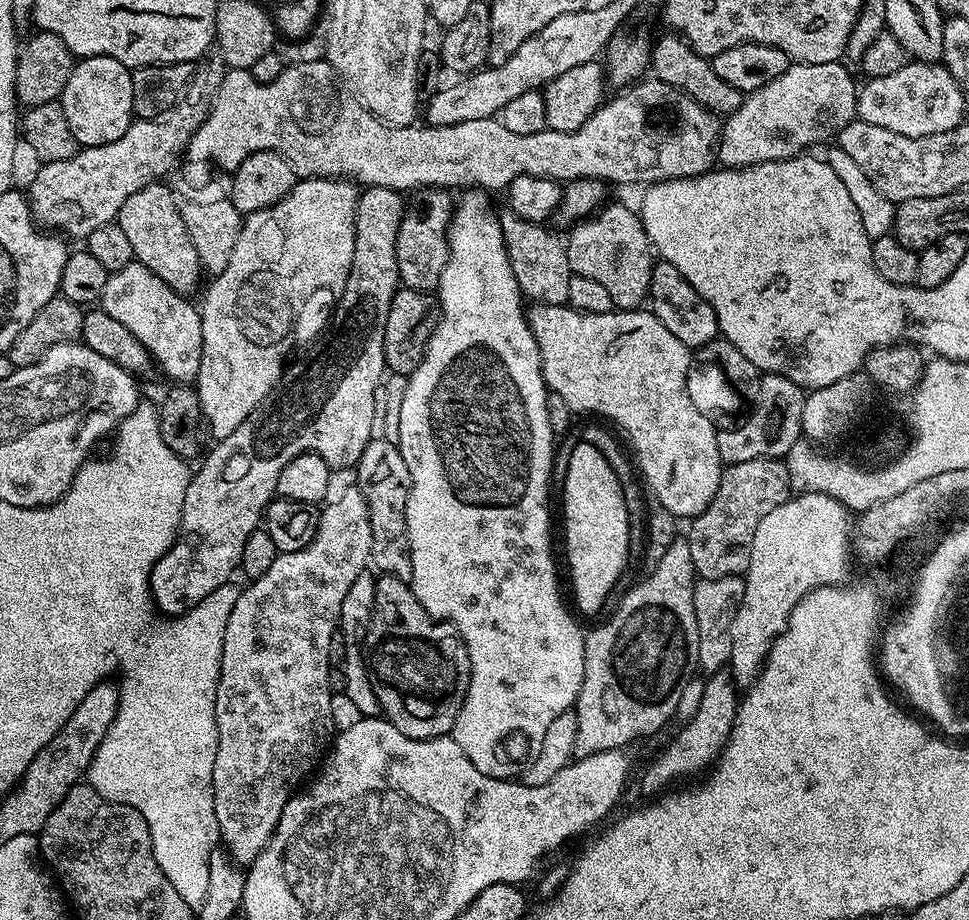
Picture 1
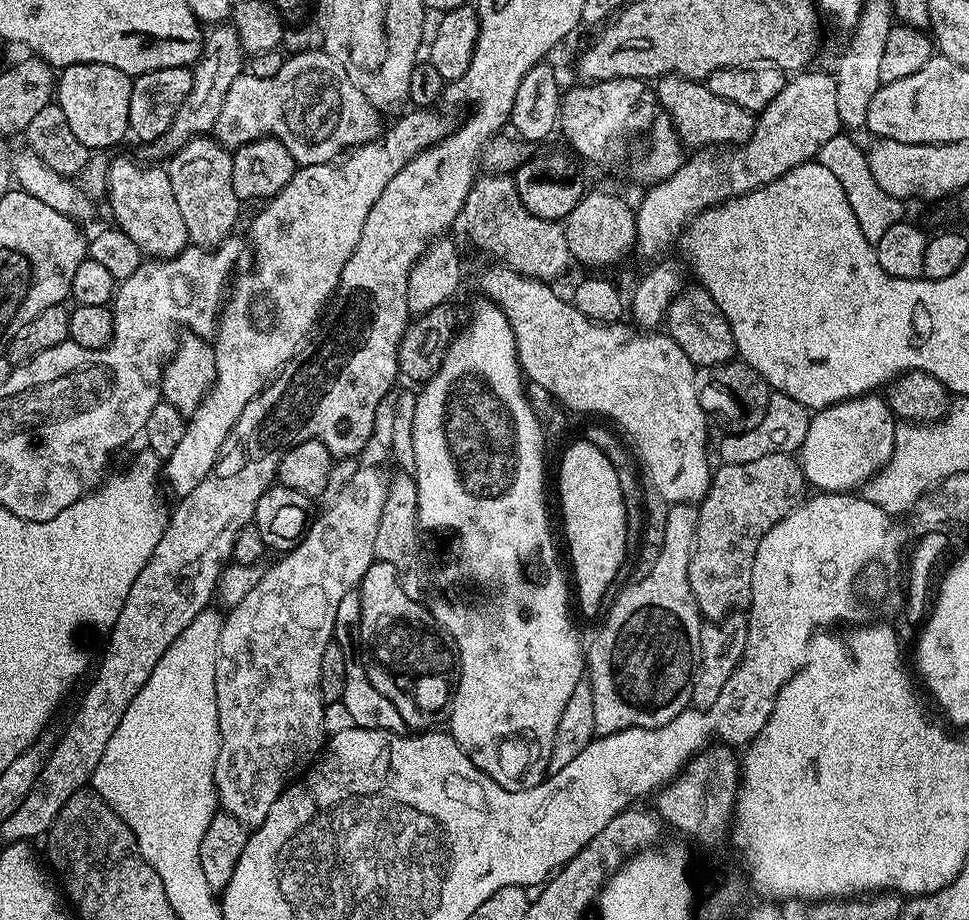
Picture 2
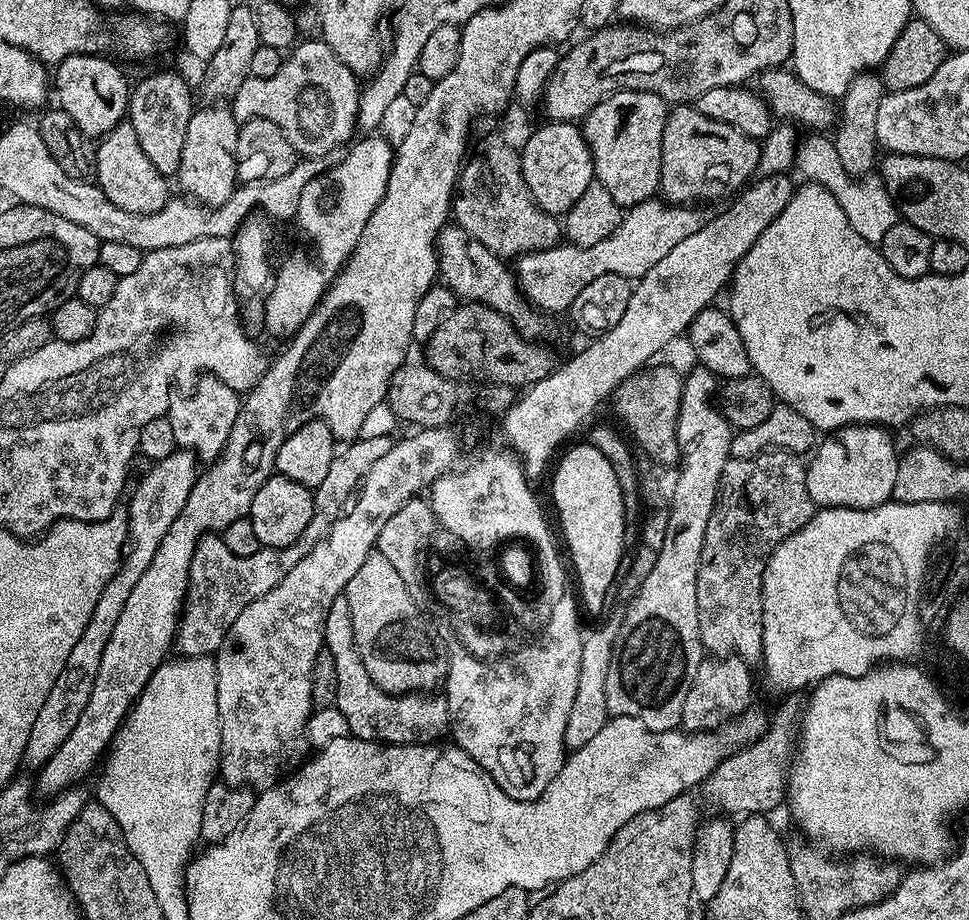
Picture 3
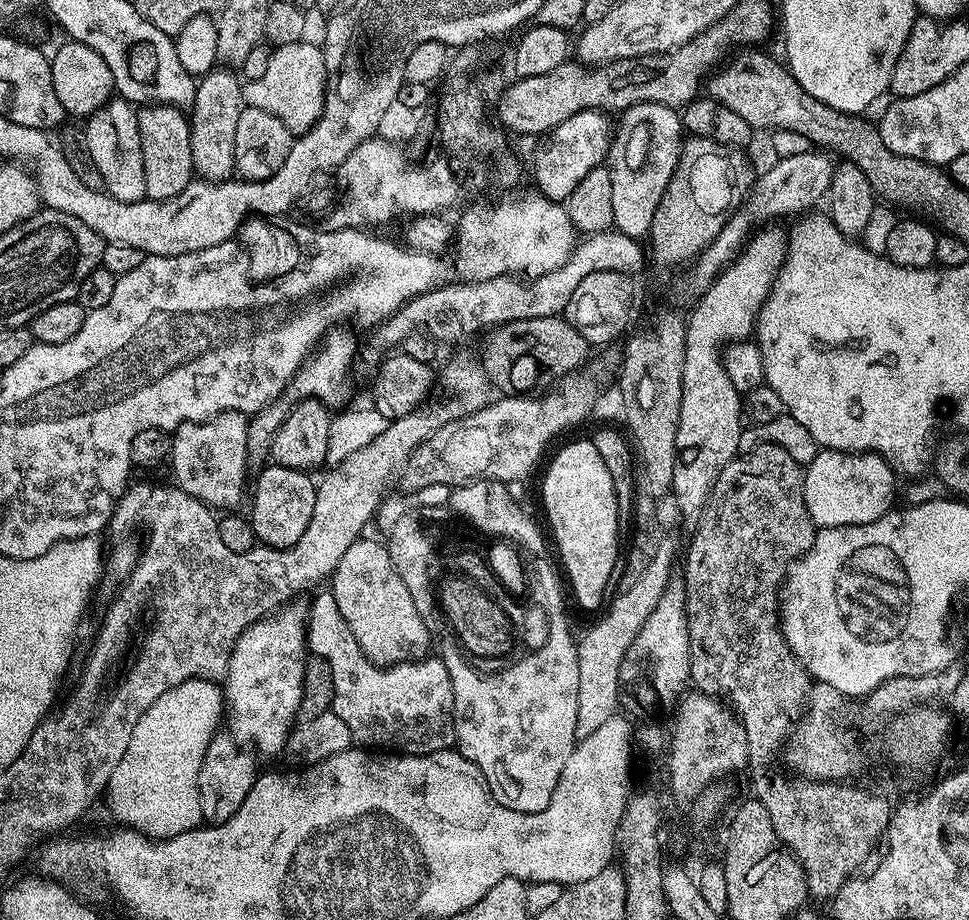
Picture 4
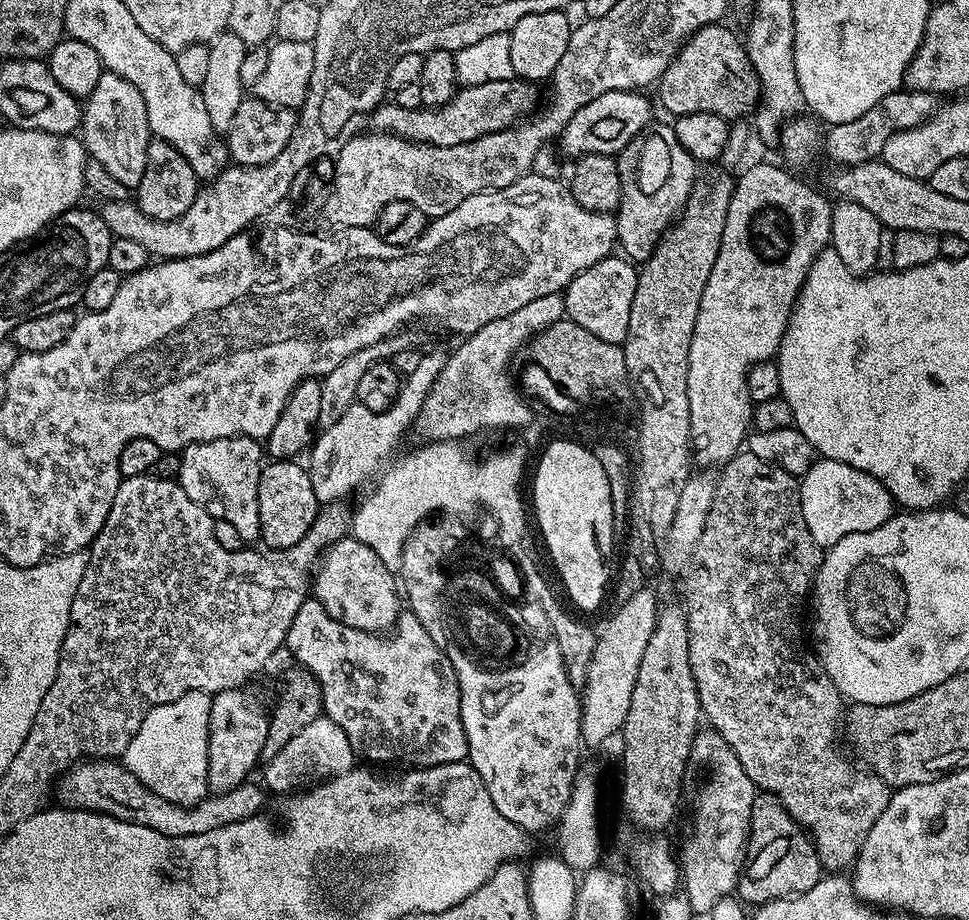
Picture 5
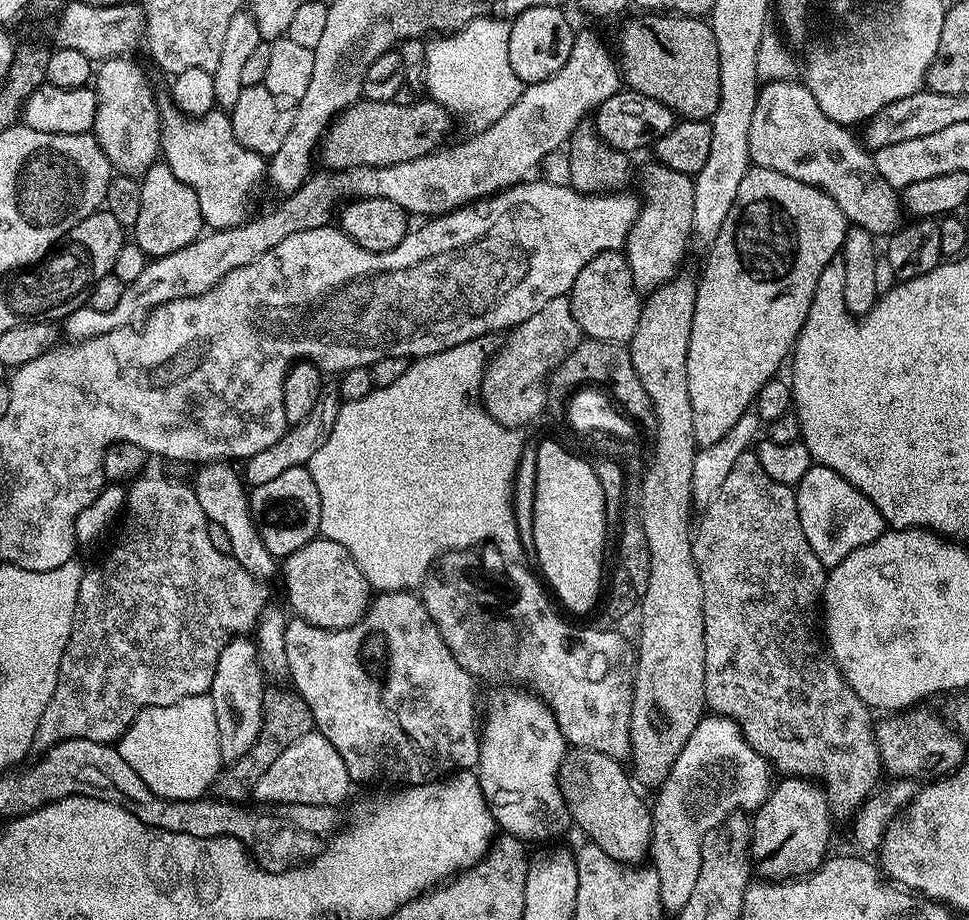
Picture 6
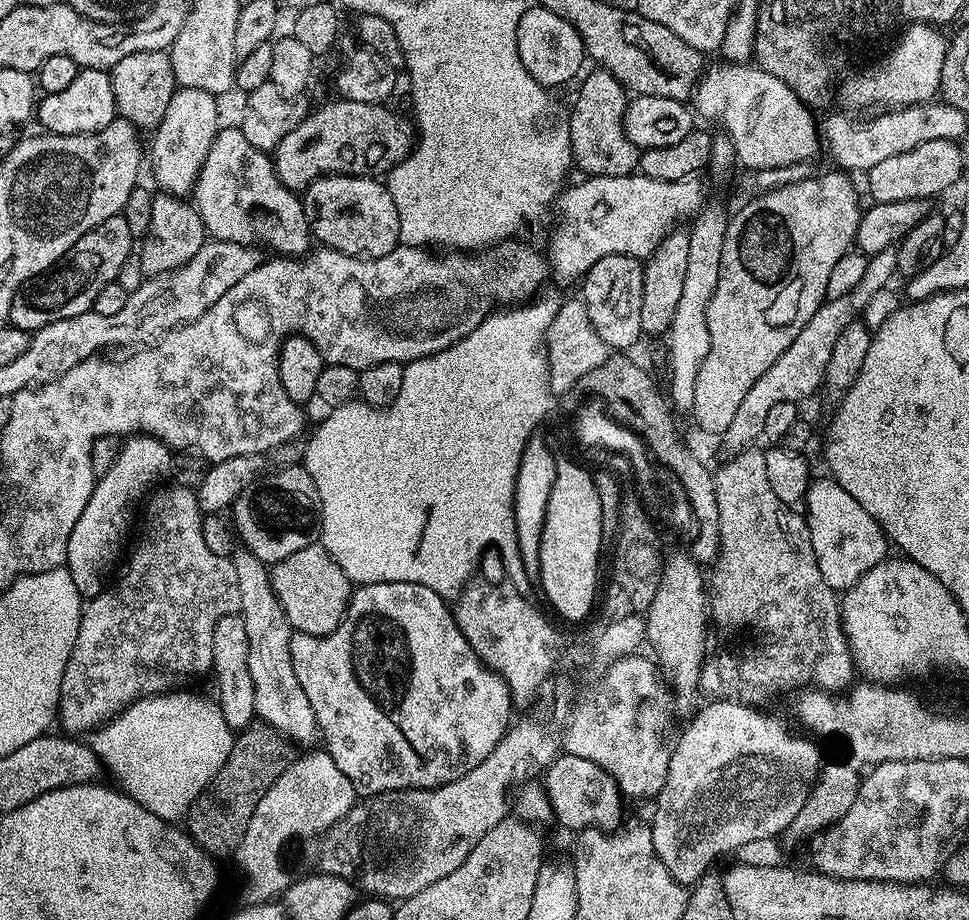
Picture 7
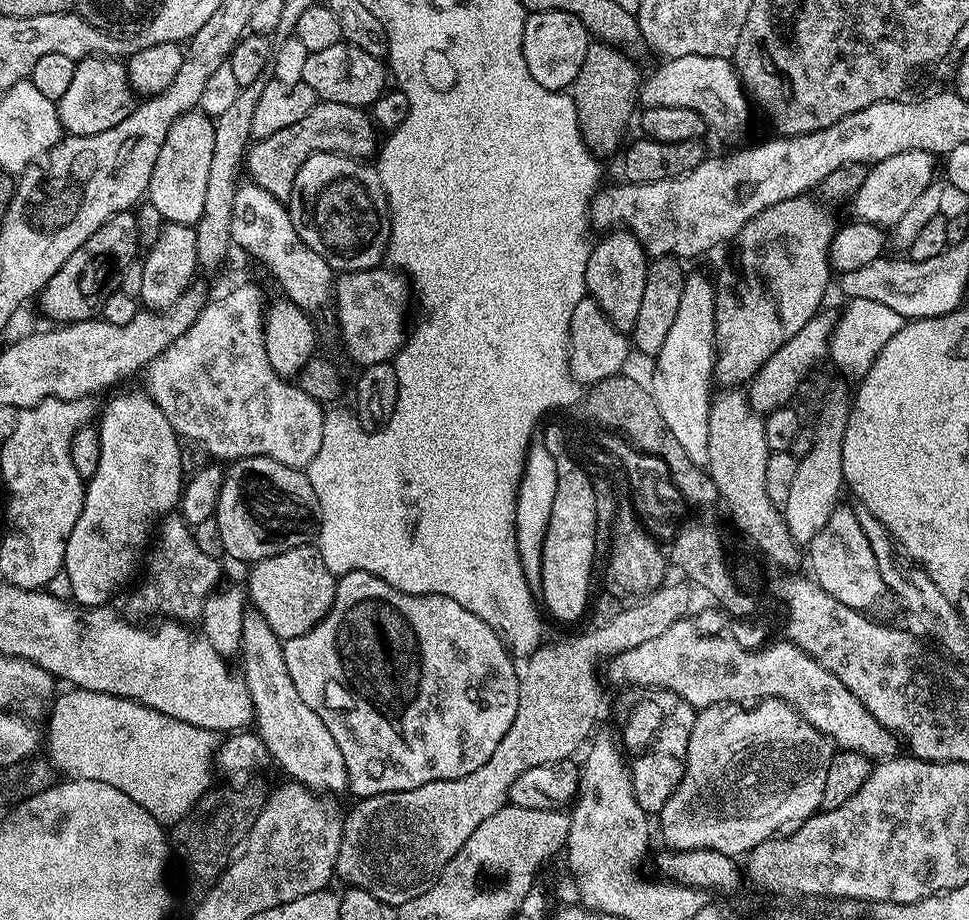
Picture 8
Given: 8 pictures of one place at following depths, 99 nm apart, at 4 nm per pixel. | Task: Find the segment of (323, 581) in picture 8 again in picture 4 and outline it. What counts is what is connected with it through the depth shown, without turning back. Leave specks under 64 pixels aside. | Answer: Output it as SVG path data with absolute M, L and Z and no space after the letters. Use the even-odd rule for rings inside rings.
M361 538L355 540L342 554L342 562L333 570L330 577L330 590L334 594L334 602L338 602L338 611L346 618L346 626L350 626L350 634L362 646L362 654L370 658L370 662L382 668L391 669L392 664L404 664L407 660L419 662L429 655L428 624L425 613L414 606L414 598L410 598L410 590L406 590L406 582L402 582L398 570L394 570L394 562L390 562L390 554L383 543Z

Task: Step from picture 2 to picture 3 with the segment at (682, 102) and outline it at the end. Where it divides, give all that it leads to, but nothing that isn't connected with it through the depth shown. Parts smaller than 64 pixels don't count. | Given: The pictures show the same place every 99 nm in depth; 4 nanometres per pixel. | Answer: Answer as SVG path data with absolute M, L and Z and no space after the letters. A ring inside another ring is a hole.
M676 106L669 111L666 118L666 126L662 130L662 163L660 163L660 187L659 195L663 197L669 205L672 206L688 206L693 202L704 202L700 200L716 200L724 191L737 193L754 175L757 173L760 164L760 145L761 141L751 140L746 134L742 134L742 130L738 130L734 126L730 126L726 122L718 122L714 118L706 118L706 114L702 114L695 106Z

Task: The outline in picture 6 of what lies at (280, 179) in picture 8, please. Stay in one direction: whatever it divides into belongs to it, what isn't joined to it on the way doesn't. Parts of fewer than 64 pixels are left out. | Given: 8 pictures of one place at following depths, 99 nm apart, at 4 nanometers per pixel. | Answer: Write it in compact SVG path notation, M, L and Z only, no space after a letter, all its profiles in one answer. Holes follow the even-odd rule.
M431 98L423 99L417 104L400 104L396 100L357 100L329 124L318 145L318 160L320 156L328 170L381 168L410 162L437 151L445 143L444 135L454 120L444 105Z

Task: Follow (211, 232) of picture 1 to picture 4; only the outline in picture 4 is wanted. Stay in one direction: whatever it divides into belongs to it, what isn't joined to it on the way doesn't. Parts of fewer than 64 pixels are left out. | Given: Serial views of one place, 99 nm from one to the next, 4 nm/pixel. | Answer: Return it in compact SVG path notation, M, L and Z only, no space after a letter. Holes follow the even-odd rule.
M217 66L199 77L196 97L190 109L192 167L197 177L213 182L227 180L233 175L236 167L234 137L238 131L238 114L245 107L241 77L235 71L232 73L227 70L232 71L227 67Z

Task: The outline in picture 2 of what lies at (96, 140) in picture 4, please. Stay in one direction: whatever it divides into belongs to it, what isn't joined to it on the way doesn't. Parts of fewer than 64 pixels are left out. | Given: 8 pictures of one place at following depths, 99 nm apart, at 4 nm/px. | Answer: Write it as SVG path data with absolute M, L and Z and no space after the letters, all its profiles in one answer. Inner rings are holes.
M113 159L108 166L106 201L112 207L115 227L134 238L140 253L153 260L169 260L183 248L189 247L186 222L182 222L182 214L178 210L178 201L174 198L167 171L160 166L144 164Z

